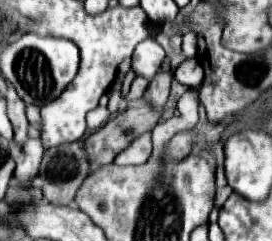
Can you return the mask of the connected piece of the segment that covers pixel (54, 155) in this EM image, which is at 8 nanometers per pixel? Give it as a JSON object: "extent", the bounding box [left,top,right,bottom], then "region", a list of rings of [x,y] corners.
{"extent":[39,142,89,206],"region":[[[83,142],[61,144],[57,148],[49,148],[43,154],[39,182],[41,192],[47,202],[69,206],[81,182],[89,176],[89,160],[85,156]]]}

